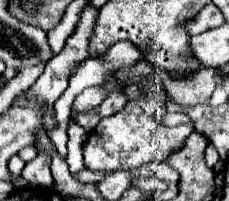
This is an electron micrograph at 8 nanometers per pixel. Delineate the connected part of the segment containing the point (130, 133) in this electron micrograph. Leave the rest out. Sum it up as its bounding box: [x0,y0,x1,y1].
[83,81,193,171]

